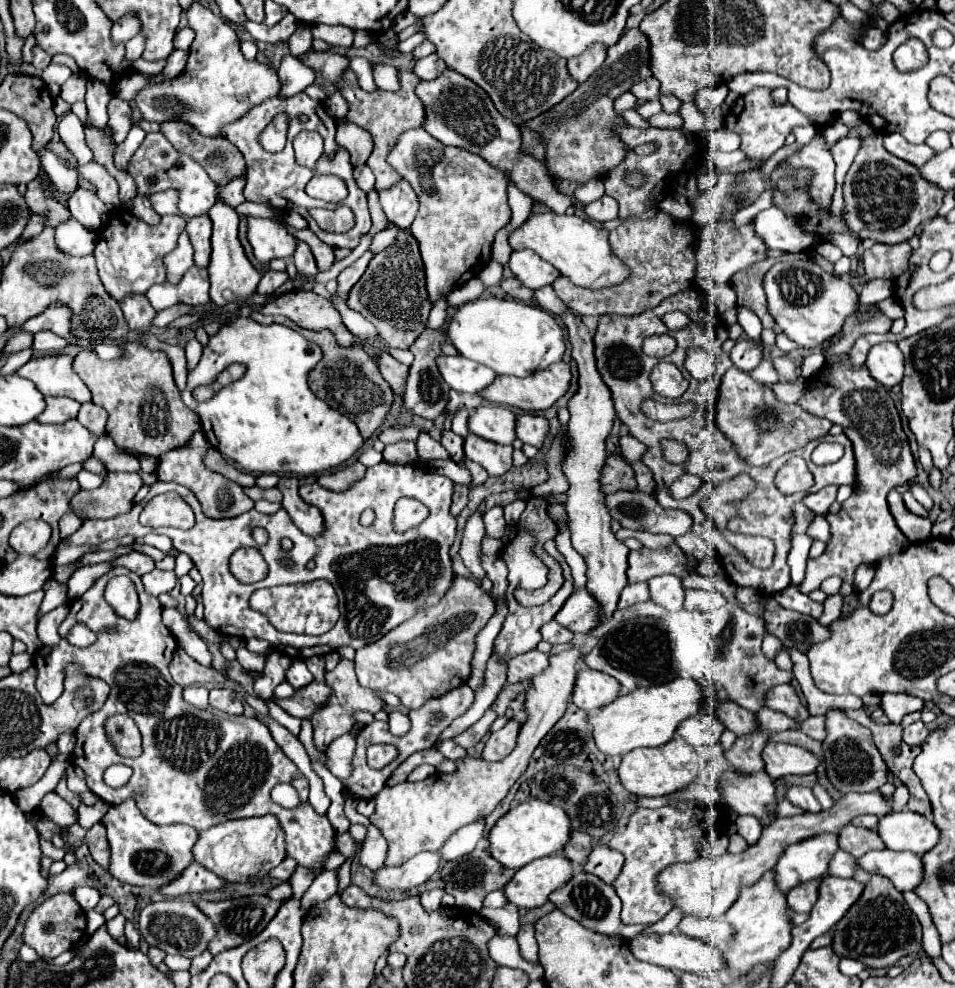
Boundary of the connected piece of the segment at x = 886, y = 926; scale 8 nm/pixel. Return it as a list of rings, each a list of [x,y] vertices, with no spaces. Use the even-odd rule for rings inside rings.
[[[856,865],[854,879],[864,883],[866,887],[860,901],[834,927],[834,951],[840,957],[858,959],[872,969],[888,969],[896,965],[896,961],[900,961],[902,957],[924,951],[922,925],[918,923],[918,917],[910,913],[910,907],[902,899],[902,893],[886,877],[862,871],[860,865]]]

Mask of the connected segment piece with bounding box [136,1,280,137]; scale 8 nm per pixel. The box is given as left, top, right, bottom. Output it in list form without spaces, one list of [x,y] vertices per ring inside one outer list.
[[[194,1],[186,11],[188,27],[196,33],[184,71],[172,81],[150,85],[136,97],[146,121],[182,121],[190,123],[200,135],[224,137],[222,129],[246,115],[258,103],[280,91],[280,79],[274,69],[258,61],[248,61],[240,51],[238,33],[224,17],[214,15],[208,7]]]

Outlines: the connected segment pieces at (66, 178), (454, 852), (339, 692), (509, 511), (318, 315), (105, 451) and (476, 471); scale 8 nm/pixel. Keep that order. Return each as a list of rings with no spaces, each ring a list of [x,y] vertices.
[[[44,147],[44,149],[40,151],[40,161],[42,161],[44,171],[52,177],[52,181],[58,185],[58,189],[60,189],[62,193],[70,193],[70,191],[76,187],[76,183],[78,183],[78,173],[76,173],[74,169],[64,167],[64,165],[58,161],[58,157],[56,157],[48,147]]]
[[[480,817],[480,819],[476,819],[474,823],[466,825],[466,827],[460,827],[460,829],[448,839],[448,843],[440,849],[442,855],[444,855],[444,861],[458,859],[458,857],[470,853],[470,851],[476,847],[476,843],[478,843],[478,841],[482,839],[482,835],[484,835],[484,819],[486,819],[486,817]]]
[[[342,659],[334,671],[326,673],[326,681],[328,681],[328,685],[334,689],[334,693],[330,695],[330,699],[326,701],[326,705],[324,705],[320,711],[316,711],[314,717],[312,717],[314,743],[316,743],[318,749],[326,749],[336,737],[348,733],[348,731],[356,725],[356,719],[354,719],[354,713],[356,713],[356,711],[378,713],[378,711],[382,711],[384,705],[386,705],[372,689],[364,689],[364,687],[358,683],[358,677],[356,677],[356,671],[354,671],[354,661]]]
[[[519,499],[504,506],[504,518],[507,524],[517,523],[525,508],[526,502]]]
[[[290,291],[276,295],[262,307],[264,315],[284,315],[296,325],[312,331],[330,329],[342,347],[352,347],[354,335],[346,329],[340,313],[330,305],[328,299],[316,295],[314,291]]]
[[[102,435],[102,437],[98,439],[94,455],[96,455],[96,459],[101,461],[109,472],[126,471],[140,473],[140,475],[142,475],[142,481],[148,483],[148,485],[160,481],[154,473],[152,473],[152,475],[142,473],[142,471],[140,471],[140,463],[138,463],[136,457],[118,453],[118,447],[116,447],[114,439],[110,439],[110,435]]]
[[[462,459],[462,461],[458,461],[458,465],[460,467],[466,467],[468,471],[470,471],[470,475],[472,475],[472,481],[470,481],[470,487],[476,487],[476,485],[482,485],[486,479],[488,479],[488,473],[478,465],[478,463],[474,463],[474,461],[468,461],[468,459]]]

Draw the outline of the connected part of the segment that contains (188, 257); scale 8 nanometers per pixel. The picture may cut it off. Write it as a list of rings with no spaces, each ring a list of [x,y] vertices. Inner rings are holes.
[[[186,231],[180,233],[178,249],[172,251],[164,259],[164,263],[166,263],[166,269],[168,269],[168,281],[172,281],[172,283],[180,281],[182,279],[180,275],[184,275],[194,265],[194,249],[190,247],[190,239],[188,239]]]

